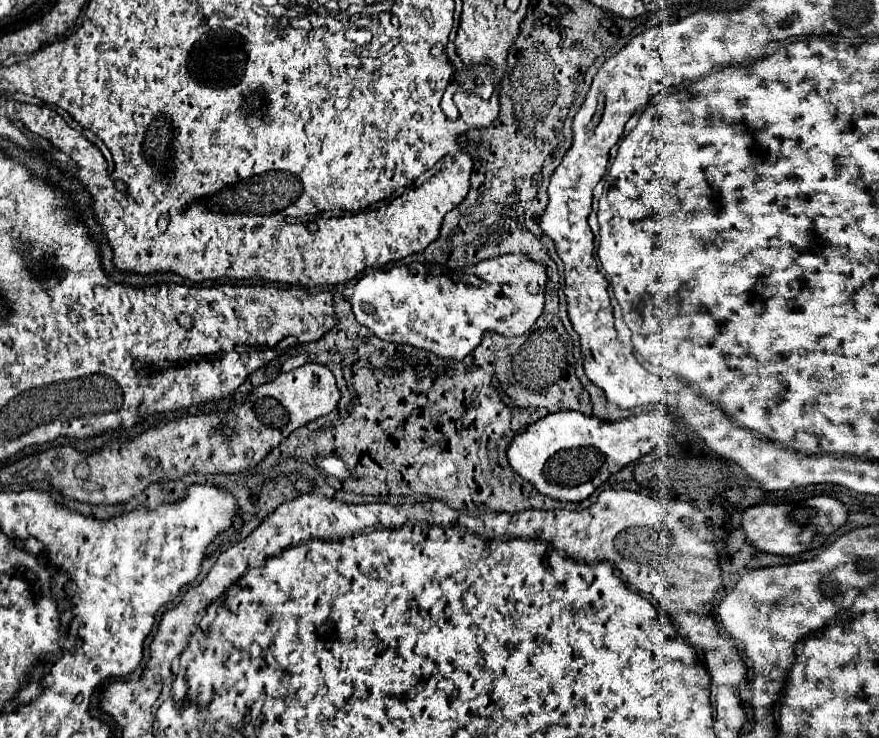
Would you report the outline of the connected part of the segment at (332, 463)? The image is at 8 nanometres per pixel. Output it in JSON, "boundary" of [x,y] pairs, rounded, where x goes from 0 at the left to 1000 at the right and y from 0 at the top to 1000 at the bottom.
{"boundary":[[[364,619],[362,622],[362,630],[373,641],[373,644],[380,644],[385,649],[396,649],[396,636],[394,630],[385,622],[385,619]]]}

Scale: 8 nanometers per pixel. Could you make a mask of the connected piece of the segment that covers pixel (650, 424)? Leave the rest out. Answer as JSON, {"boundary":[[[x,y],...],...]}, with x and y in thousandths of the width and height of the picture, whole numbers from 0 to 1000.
{"boundary":[[[758,551],[730,557],[699,573],[676,562],[669,565],[660,557],[635,557],[592,587],[578,608],[578,625],[585,638],[603,652],[617,671],[658,682],[669,676],[694,644],[739,614],[742,606],[751,603],[765,584],[767,565]]]}

